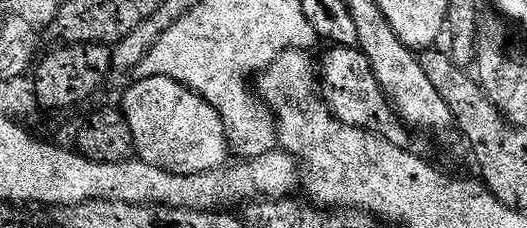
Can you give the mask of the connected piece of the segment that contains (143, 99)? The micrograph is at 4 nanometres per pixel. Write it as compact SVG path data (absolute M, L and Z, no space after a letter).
M153 77L137 79L134 80L134 82L134 85L126 91L125 98L119 102L119 105L125 114L127 123L131 127L131 135L133 136L133 148L135 150L136 156L140 158L140 160L151 163L155 167L159 167L163 171L174 173L175 175L195 175L202 173L203 171L211 171L213 169L213 157L197 157L197 127L199 127L199 125L197 125L197 113L209 113L209 121L207 121L207 123L211 123L211 125L205 125L205 127L211 127L211 141L223 141L223 145L219 145L219 147L223 147L223 149L217 149L217 155L221 155L221 153L223 153L223 155L221 155L221 158L223 158L225 162L228 162L230 160L231 150L229 148L229 134L225 128L225 120L219 115L219 111L215 111L215 107L211 107L211 103L207 103L201 98L201 96L198 95L198 93L193 92L193 90L188 89L187 86L179 82L176 82L175 79L167 77Z

